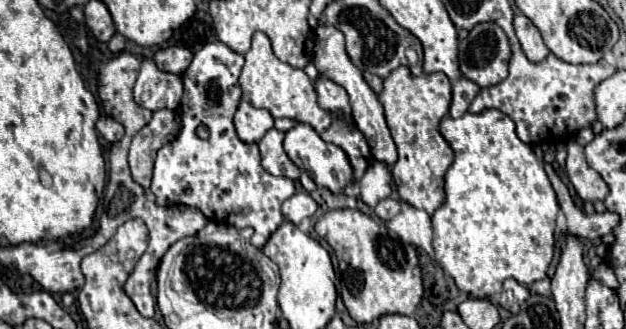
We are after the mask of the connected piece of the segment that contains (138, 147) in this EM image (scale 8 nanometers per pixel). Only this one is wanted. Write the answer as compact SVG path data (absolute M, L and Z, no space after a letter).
M161 108L153 112L153 120L145 128L141 128L131 142L129 166L131 166L131 174L135 182L139 182L145 188L151 186L153 162L155 162L157 150L165 142L175 138L179 130L181 130L179 112L169 110L169 108Z

